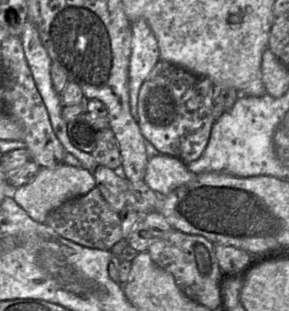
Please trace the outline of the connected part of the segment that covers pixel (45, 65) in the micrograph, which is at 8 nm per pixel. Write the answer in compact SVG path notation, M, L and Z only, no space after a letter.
M27 21L20 36L26 62L31 71L36 88L47 109L53 131L64 149L77 158L91 173L99 165L91 153L76 148L69 139L67 123L62 117L62 101L53 88L50 67L52 60L41 43L37 28Z

